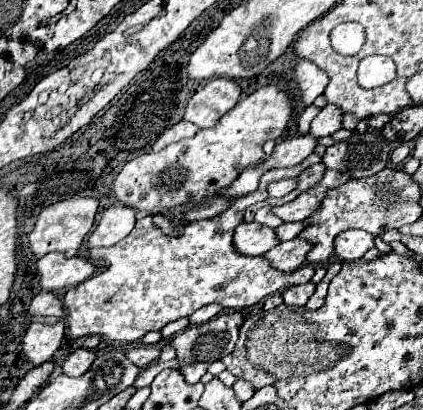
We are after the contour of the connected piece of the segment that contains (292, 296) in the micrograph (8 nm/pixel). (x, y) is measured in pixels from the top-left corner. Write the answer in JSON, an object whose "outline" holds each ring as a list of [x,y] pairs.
{"outline":[[[314,282],[286,288],[286,290],[282,292],[284,304],[288,304],[288,306],[304,306],[304,304],[308,302],[308,298],[314,294],[314,290],[316,290],[316,284],[314,284]]]}

